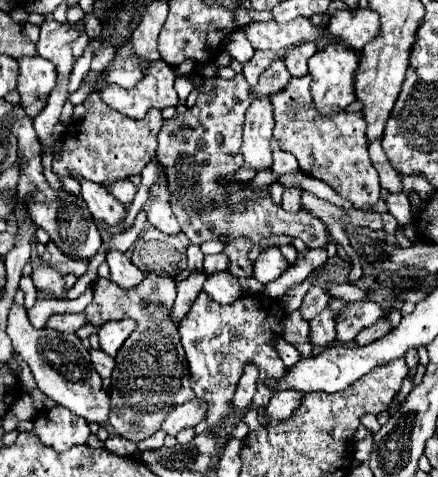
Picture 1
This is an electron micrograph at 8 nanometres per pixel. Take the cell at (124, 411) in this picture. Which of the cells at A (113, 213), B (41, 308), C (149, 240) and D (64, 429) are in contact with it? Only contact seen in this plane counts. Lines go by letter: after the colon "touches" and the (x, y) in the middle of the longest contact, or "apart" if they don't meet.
A: apart
B: touches (89, 301)
C: touches (160, 275)
D: apart

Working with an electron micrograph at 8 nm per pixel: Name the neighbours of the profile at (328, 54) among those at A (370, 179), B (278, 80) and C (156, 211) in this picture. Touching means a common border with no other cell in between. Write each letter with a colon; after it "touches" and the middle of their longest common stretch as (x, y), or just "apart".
A: touches (314, 102)
B: apart
C: apart

